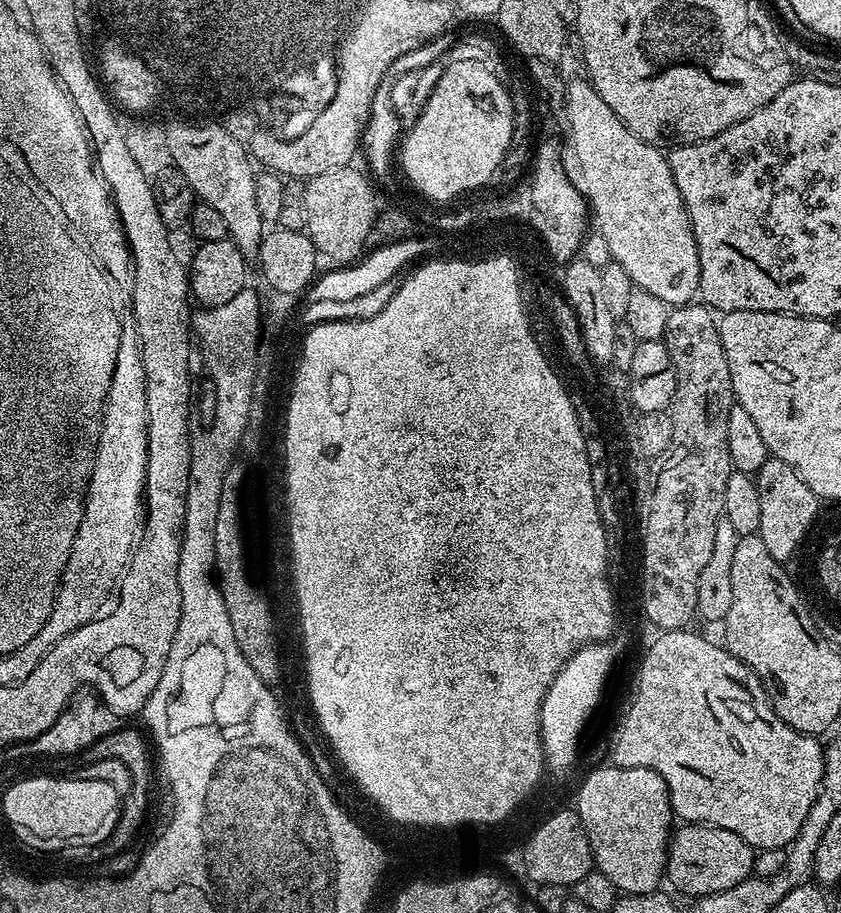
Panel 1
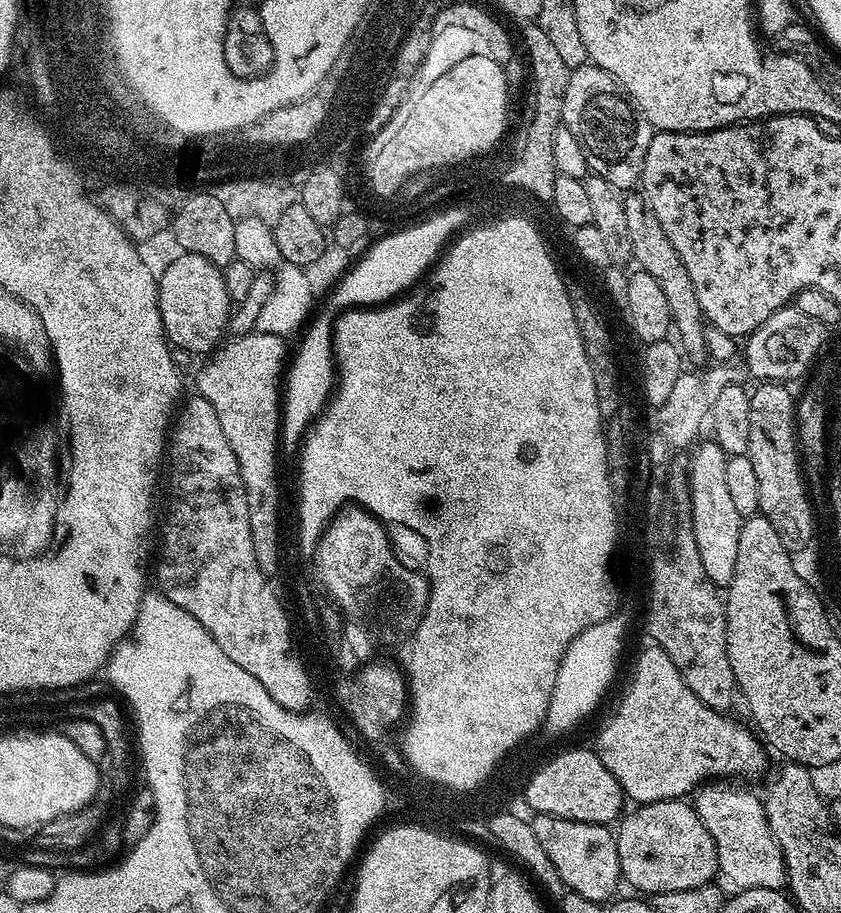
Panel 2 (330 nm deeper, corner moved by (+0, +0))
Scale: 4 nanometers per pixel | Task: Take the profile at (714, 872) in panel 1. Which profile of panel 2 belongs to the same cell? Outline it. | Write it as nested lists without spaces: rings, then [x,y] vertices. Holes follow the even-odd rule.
[[[687,799],[663,800],[653,804],[642,804],[633,809],[632,813],[629,811],[619,821],[620,829],[617,827],[614,832],[618,846],[620,875],[626,884],[637,888],[640,892],[655,894],[670,890],[694,890],[703,884],[711,884],[717,879],[718,854],[714,846],[714,838],[710,838],[710,830],[706,830],[702,818]]]

